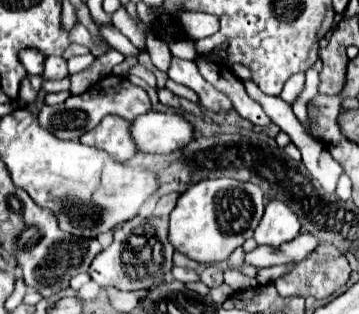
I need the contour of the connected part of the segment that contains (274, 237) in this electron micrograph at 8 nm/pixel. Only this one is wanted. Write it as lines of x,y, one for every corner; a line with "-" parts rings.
270,201
266,205
260,225
254,231
254,239
260,245
280,247
282,243
292,241
298,235
298,231
300,231
300,221
292,213
292,209
282,201

